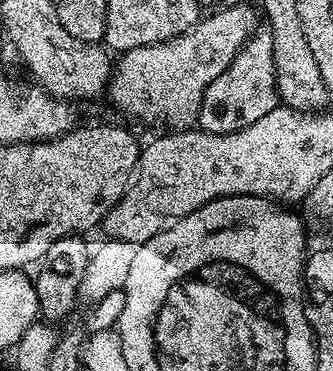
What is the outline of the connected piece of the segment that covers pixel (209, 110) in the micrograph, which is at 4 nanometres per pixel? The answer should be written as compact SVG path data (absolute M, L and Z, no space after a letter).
M257 29L237 51L231 65L227 65L227 69L219 73L211 85L207 85L196 126L207 133L231 133L247 125L255 125L259 117L271 113L271 109L278 105L279 99L274 90L272 33L268 29Z

